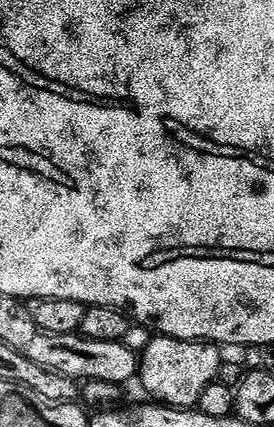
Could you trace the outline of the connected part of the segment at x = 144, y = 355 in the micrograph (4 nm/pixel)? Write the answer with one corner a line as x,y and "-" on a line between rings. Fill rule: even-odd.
154,335
140,353
140,382
155,402
175,409
197,406
204,387
219,380
223,350
209,341
185,341
175,337

